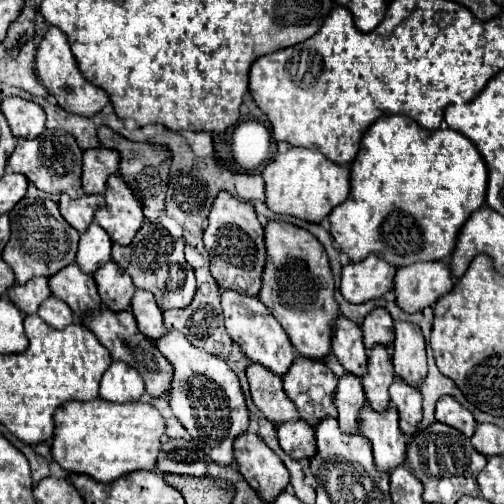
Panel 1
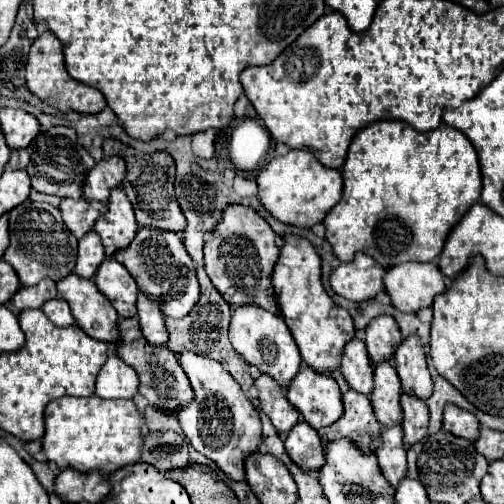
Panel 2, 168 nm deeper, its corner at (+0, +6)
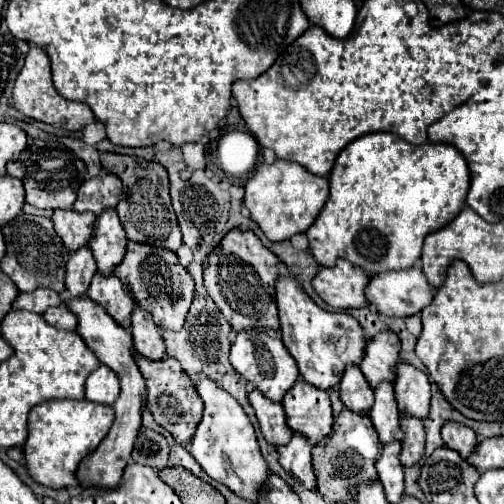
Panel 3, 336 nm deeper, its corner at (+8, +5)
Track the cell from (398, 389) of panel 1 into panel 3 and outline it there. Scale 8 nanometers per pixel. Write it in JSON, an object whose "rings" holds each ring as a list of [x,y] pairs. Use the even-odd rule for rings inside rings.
{"rings":[[[400,415],[400,427],[404,431],[400,461],[402,465],[414,465],[424,455],[424,427],[422,421],[412,415]]]}

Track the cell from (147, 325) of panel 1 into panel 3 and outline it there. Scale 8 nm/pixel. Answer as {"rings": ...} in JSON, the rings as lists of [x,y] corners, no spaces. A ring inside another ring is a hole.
{"rings":[[[136,307],[132,311],[132,339],[134,339],[134,349],[144,355],[146,359],[164,359],[166,357],[166,347],[162,341],[162,329],[156,327],[152,321],[152,315],[148,311]]]}

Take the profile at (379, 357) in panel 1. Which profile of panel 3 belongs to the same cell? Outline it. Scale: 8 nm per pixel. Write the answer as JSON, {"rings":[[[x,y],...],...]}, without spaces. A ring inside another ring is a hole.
{"rings":[[[382,381],[376,385],[374,389],[374,405],[370,409],[370,419],[372,425],[380,437],[380,443],[388,443],[388,441],[402,441],[402,429],[400,429],[400,411],[396,407],[396,399],[394,399],[394,391],[392,391],[392,383],[390,381]]]}

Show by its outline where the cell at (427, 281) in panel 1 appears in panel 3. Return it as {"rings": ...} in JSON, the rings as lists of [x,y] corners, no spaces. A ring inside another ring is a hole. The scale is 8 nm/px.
{"rings":[[[420,267],[380,273],[366,287],[368,303],[376,305],[378,313],[390,317],[416,315],[432,303],[432,297],[434,291]]]}

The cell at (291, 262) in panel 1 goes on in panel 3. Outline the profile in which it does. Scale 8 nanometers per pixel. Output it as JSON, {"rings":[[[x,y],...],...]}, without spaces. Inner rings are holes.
{"rings":[[[280,275],[276,281],[276,303],[280,317],[280,333],[286,349],[296,359],[300,375],[314,387],[332,389],[340,383],[348,363],[360,363],[364,355],[364,331],[360,323],[346,313],[330,313],[320,309],[302,289],[296,275]]]}

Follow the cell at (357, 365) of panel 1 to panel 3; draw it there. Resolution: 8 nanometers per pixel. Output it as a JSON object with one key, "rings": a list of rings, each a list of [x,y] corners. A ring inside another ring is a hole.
{"rings":[[[348,365],[344,369],[342,381],[340,381],[340,399],[348,409],[352,409],[356,413],[370,411],[374,393],[372,393],[372,387],[364,379],[358,365]]]}

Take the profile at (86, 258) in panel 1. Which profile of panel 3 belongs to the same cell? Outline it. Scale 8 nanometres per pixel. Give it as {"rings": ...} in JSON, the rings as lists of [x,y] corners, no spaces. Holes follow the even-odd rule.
{"rings":[[[80,247],[74,251],[66,265],[66,289],[72,293],[72,297],[86,295],[86,289],[90,285],[92,275],[96,273],[96,261],[88,247]]]}

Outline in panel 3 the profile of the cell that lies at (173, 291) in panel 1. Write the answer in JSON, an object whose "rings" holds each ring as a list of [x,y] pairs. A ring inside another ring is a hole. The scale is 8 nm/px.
{"rings":[[[128,243],[126,255],[120,265],[116,265],[114,273],[120,281],[130,289],[132,297],[136,299],[138,307],[152,313],[154,323],[162,329],[180,331],[188,309],[194,299],[194,279],[192,275],[180,265],[176,253],[164,247],[152,247],[148,243]]]}

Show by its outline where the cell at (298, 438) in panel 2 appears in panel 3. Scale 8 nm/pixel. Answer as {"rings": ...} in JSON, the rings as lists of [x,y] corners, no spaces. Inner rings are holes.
{"rings":[[[294,433],[286,445],[278,447],[280,465],[286,473],[294,475],[304,487],[316,487],[316,475],[312,469],[312,443],[304,437]]]}

